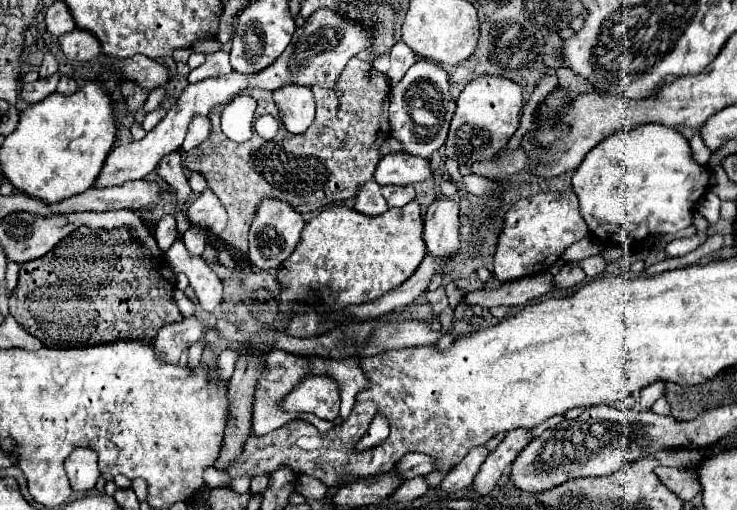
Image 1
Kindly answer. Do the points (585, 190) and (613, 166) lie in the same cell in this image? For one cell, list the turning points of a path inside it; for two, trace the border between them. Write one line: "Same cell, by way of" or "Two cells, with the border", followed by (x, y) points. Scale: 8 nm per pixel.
Same cell, by way of (593, 193)

